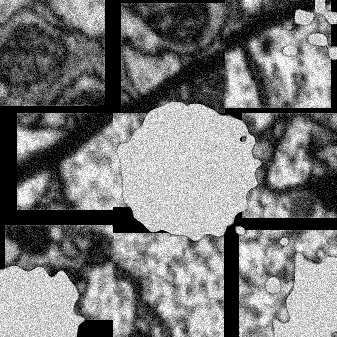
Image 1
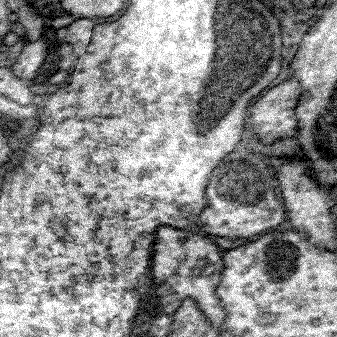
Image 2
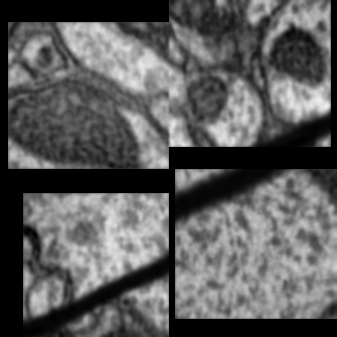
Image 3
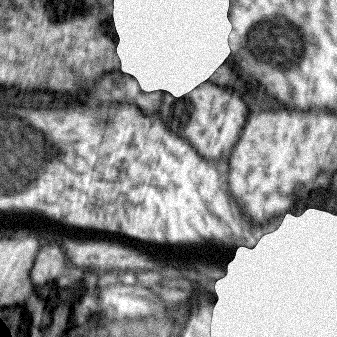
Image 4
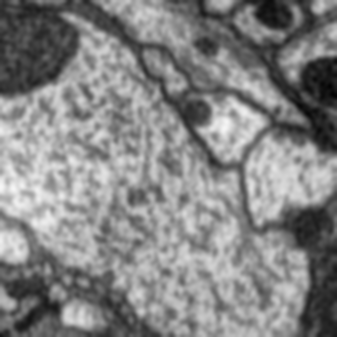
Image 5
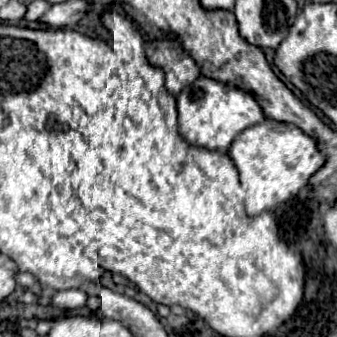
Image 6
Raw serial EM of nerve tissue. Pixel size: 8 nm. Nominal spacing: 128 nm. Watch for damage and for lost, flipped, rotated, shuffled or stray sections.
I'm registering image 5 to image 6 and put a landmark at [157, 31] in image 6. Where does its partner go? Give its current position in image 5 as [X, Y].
[152, 50]

